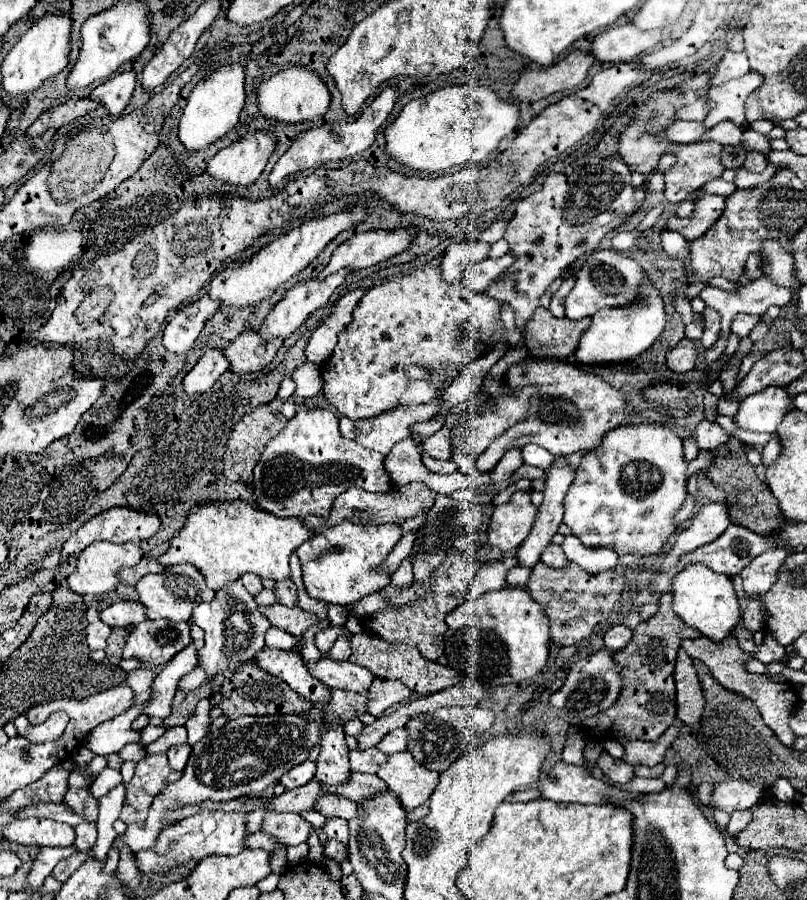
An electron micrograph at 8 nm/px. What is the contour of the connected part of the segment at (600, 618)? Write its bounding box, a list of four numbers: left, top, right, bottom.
[525,562,625,646]

